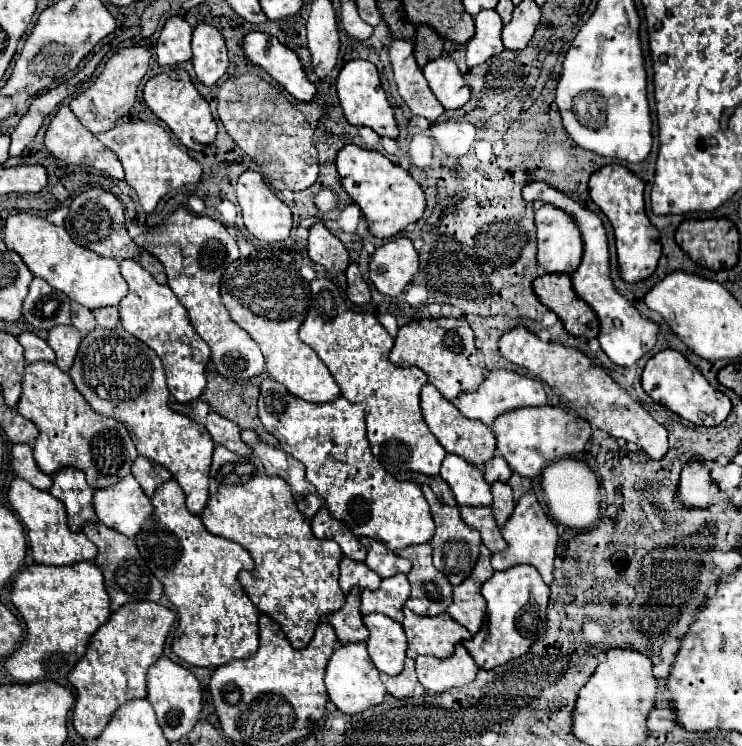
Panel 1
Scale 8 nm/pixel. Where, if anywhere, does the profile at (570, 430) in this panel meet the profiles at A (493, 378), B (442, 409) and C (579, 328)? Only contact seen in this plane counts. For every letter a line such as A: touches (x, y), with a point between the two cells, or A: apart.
A: touches (518, 408)
B: touches (495, 438)
C: apart

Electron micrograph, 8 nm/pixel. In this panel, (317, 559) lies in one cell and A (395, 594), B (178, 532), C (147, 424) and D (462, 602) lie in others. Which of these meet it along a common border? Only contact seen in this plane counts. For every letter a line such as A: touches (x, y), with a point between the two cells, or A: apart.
A: apart
B: touches (230, 540)
C: touches (208, 481)
D: apart

